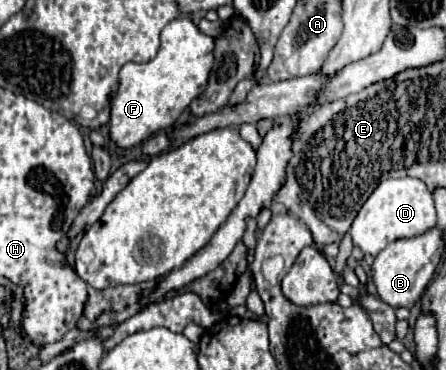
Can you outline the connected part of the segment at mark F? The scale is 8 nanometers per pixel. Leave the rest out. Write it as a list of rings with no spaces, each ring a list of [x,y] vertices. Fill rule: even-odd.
[[[176,18],[164,26],[160,50],[148,64],[128,62],[118,76],[118,90],[110,96],[108,136],[118,148],[132,148],[148,140],[154,132],[176,124],[188,104],[204,92],[212,68],[214,38],[202,34],[190,18]]]

